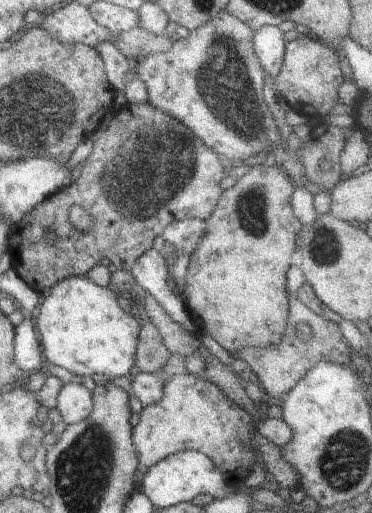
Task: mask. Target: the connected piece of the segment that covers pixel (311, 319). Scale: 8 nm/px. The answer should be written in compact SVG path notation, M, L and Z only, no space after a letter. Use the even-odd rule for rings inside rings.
M289 294L289 318L282 341L274 347L246 346L232 357L242 359L248 363L254 373L262 381L262 388L268 396L284 399L285 395L320 362L330 362L348 368L354 351L349 346L344 334L337 323L328 321L318 314L312 313L296 296ZM308 323L312 329L310 341L302 341L296 335L296 325Z

